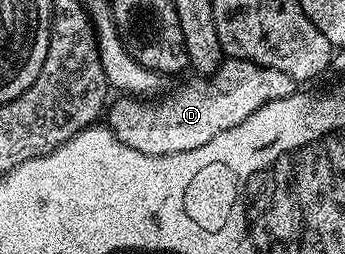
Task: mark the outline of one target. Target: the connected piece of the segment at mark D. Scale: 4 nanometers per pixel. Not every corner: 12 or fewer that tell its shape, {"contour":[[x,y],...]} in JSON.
{"contour":[[251,60],[168,96],[119,98],[106,123],[150,156],[213,142],[297,82]]}

